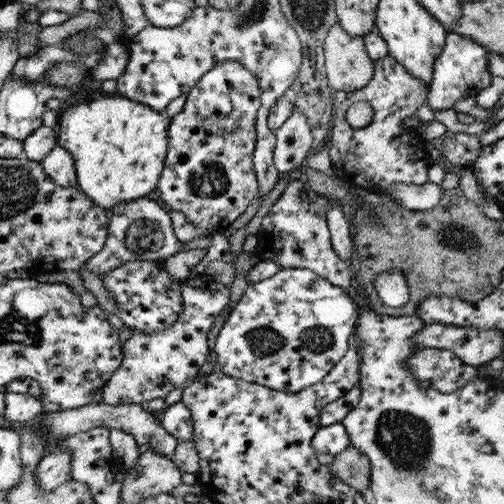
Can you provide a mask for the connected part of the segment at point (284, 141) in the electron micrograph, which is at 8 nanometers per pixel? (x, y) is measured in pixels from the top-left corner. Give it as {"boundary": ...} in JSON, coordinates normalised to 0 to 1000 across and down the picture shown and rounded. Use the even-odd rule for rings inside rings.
{"boundary":[[[583,210],[575,232],[546,262],[542,323],[558,345],[585,337],[607,319],[621,268],[607,228]]]}

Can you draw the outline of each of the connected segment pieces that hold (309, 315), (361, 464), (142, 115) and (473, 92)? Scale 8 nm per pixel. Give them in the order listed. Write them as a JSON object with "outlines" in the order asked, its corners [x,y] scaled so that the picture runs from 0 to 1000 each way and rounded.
{"outlines":[[[[607,532],[552,534],[550,544],[516,560],[498,560],[450,631],[438,637],[425,679],[431,734],[448,746],[528,764],[563,778],[595,778],[635,760],[675,710],[690,702],[710,635],[710,607],[696,579],[655,562]]],[[[698,881],[663,907],[653,929],[661,931],[663,946],[683,954],[710,978],[722,980],[732,966],[738,925],[730,907]]],[[[202,187],[192,194],[179,194],[175,200],[159,202],[159,206],[135,210],[129,218],[119,220],[117,240],[119,254],[115,254],[115,288],[135,296],[147,317],[151,317],[153,339],[153,365],[163,381],[179,389],[179,395],[187,397],[187,403],[202,407],[210,417],[218,417],[226,407],[242,403],[246,399],[258,399],[290,389],[294,381],[302,381],[310,373],[319,357],[317,341],[327,333],[327,313],[335,302],[335,248],[341,244],[341,236],[335,234],[323,222],[315,222],[310,216],[298,212],[298,208],[276,204],[268,198],[258,198],[256,192],[238,187]]],[[[895,63],[885,77],[883,97],[863,127],[857,151],[857,171],[845,206],[861,216],[895,218],[911,196],[942,192],[960,175],[978,167],[978,149],[972,143],[972,105],[954,87],[933,73]]]]}

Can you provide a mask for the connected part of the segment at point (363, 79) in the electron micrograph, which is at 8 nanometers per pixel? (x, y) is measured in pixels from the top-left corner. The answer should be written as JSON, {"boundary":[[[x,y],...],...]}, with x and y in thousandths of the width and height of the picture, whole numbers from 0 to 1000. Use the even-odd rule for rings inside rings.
{"boundary":[[[669,46],[655,56],[643,83],[645,143],[653,171],[659,179],[687,185],[714,179],[740,159],[744,123],[732,111],[724,95],[724,79],[718,73],[698,73]]]}

